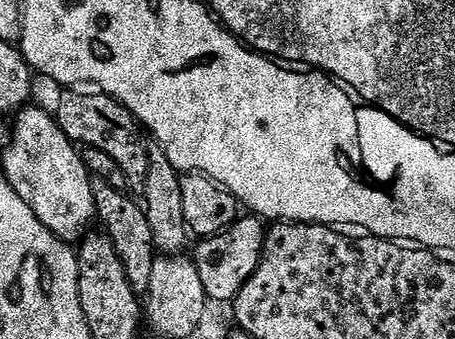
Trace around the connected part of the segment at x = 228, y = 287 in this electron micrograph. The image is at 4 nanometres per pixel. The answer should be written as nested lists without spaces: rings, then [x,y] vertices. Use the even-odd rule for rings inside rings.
[[[243,214],[224,232],[219,232],[216,236],[204,236],[198,241],[199,245],[194,245],[196,248],[195,252],[193,248],[193,259],[197,266],[197,274],[201,274],[201,286],[205,286],[208,301],[234,301],[263,261],[268,233],[268,225],[260,217]]]

